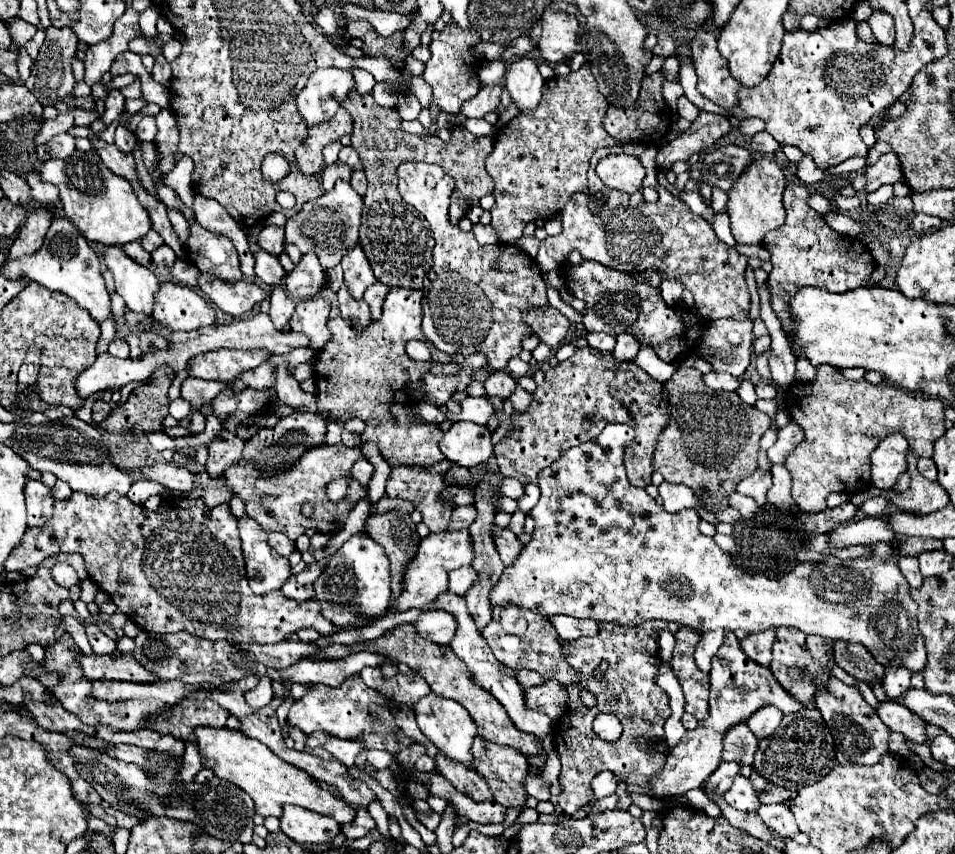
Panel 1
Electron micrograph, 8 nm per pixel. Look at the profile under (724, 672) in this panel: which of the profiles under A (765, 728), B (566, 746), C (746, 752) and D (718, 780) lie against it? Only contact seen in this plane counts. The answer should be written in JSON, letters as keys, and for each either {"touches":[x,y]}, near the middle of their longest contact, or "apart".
{"A":{"touches":[766,706]},"B":{"touches":[659,772]},"C":{"touches":[725,734]},"D":{"touches":[713,772]}}

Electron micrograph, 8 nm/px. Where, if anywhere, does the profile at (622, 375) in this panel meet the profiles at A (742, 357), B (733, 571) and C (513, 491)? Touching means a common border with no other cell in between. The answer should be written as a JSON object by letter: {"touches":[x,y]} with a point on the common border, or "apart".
{"A":"apart","B":{"touches":[594,438]},"C":{"touches":[514,478]}}

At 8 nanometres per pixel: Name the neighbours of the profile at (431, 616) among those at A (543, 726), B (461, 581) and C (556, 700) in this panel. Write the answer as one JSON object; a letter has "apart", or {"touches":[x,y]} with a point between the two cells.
{"A":{"touches":[455,621]},"B":"apart","C":"apart"}

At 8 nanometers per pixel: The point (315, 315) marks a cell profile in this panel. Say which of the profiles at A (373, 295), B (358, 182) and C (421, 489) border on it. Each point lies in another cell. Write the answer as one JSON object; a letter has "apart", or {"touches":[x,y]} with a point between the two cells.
{"A":"apart","B":"apart","C":"apart"}

